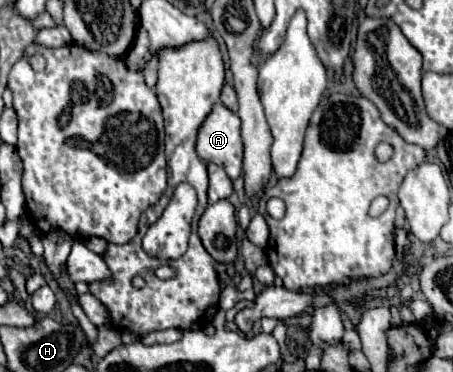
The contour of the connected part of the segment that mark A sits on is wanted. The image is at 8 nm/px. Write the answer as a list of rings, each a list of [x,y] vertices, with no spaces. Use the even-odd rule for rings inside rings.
[[[220,102],[214,104],[212,112],[198,128],[196,152],[204,162],[222,166],[232,180],[238,178],[242,174],[242,138],[236,112]]]

